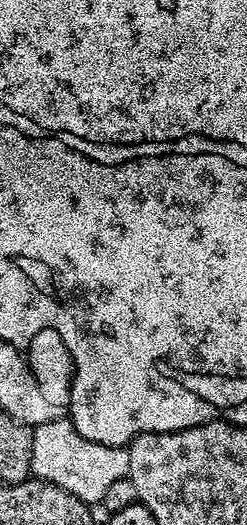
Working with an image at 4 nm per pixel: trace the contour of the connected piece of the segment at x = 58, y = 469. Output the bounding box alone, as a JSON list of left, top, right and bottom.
[31,418,130,505]

